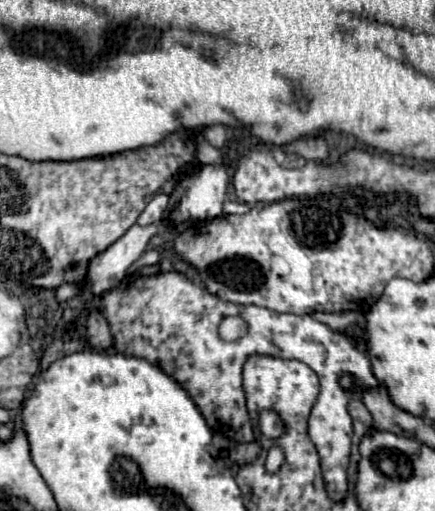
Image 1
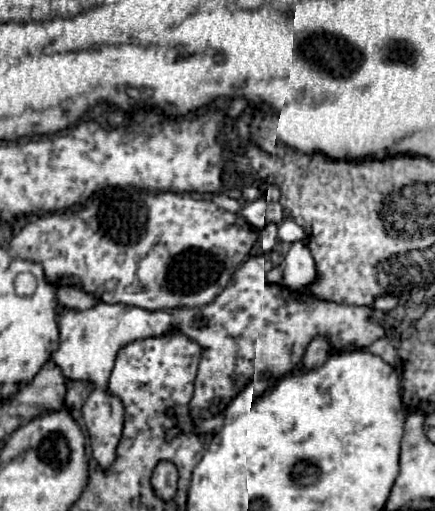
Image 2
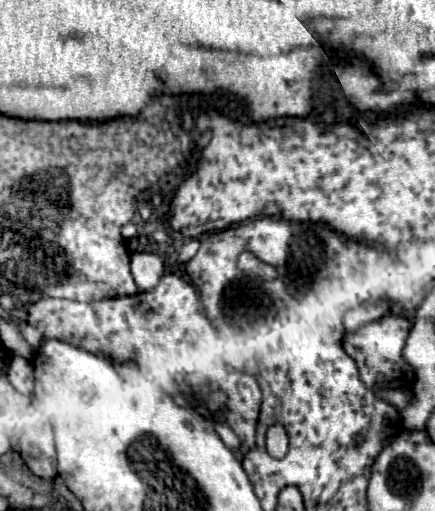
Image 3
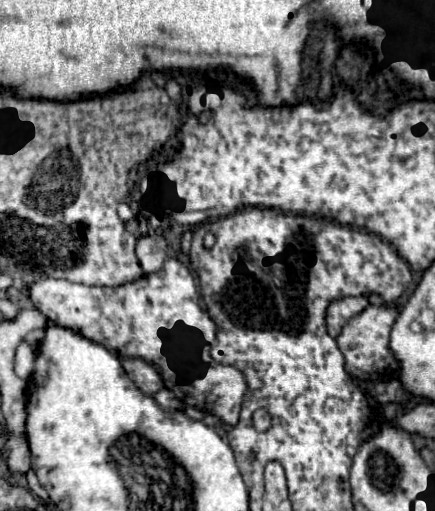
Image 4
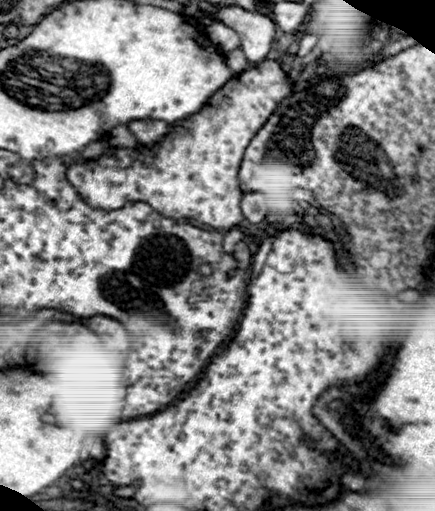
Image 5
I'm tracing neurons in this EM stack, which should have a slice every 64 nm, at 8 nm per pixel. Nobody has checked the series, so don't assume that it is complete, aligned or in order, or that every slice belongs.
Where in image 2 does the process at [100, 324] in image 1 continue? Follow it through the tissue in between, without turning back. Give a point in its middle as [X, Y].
[317, 351]

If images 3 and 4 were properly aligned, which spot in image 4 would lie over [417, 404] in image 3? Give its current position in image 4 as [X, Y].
[395, 397]

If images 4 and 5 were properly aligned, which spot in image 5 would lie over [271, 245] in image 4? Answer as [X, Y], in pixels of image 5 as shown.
[200, 313]

